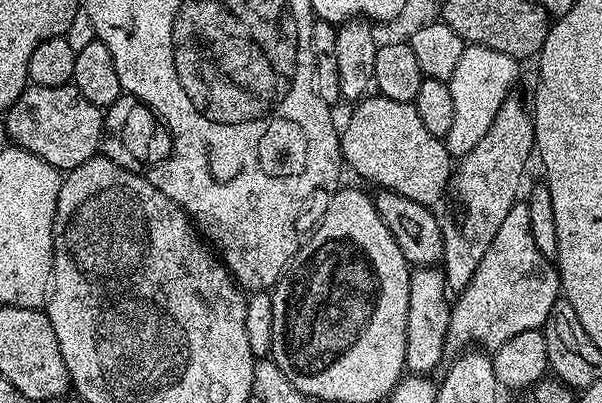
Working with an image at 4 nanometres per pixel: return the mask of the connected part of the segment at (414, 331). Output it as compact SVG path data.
M436 266L419 267L409 273L409 308L407 309L407 341L405 371L428 376L447 355L445 342L449 332L451 292L445 285L445 272Z

